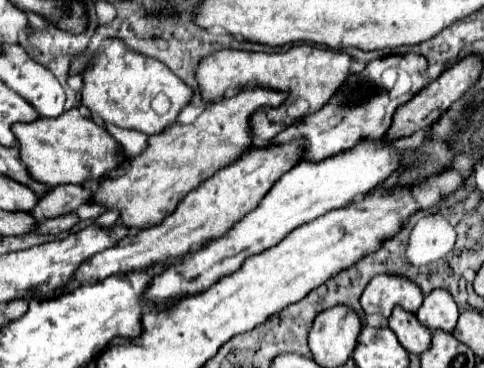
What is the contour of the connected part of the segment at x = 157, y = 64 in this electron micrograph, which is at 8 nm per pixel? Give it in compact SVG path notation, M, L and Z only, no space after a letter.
M114 40L94 58L94 62L82 72L82 82L80 102L90 112L98 114L104 124L138 130L148 136L174 124L178 112L192 98L192 90L176 74L172 74L166 64L130 50L122 44L122 40Z

